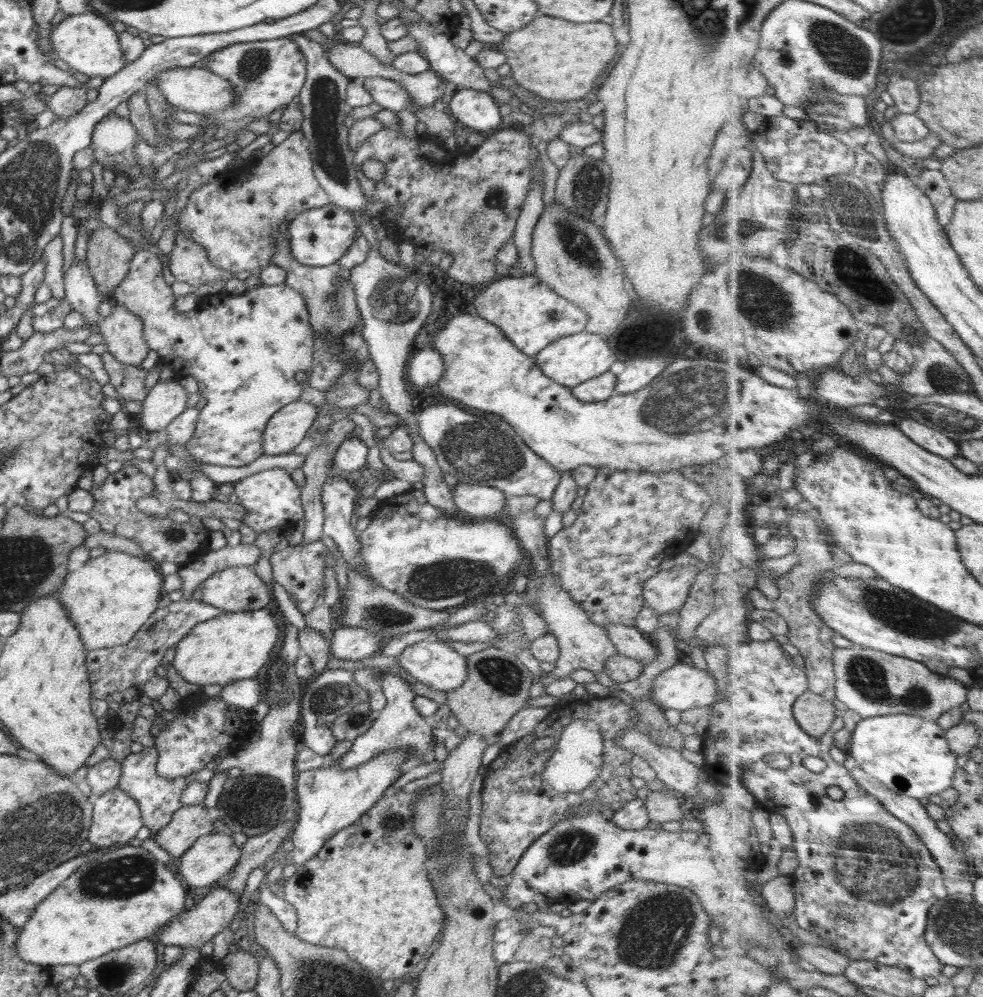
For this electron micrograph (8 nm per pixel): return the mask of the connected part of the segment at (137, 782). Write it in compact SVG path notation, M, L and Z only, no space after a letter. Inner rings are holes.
M144 747L139 754L131 752L121 763L122 773L118 785L128 796L134 797L134 800L139 802L142 822L150 829L151 837L156 836L172 820L173 814L183 805L179 801L183 790L194 780L194 776L177 780L158 776L157 761L158 754L154 747Z

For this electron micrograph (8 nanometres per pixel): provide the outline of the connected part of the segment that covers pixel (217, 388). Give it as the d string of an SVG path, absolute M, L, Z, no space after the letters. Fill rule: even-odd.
M138 249L134 254L128 275L122 280L122 283L114 289L111 299L113 303L119 303L125 306L130 312L137 314L142 319L143 337L145 338L148 349L155 352L160 357L160 364L162 366L168 365L174 374L180 376L192 376L197 380L198 392L200 396L206 400L206 405L200 411L197 418L194 434L185 442L185 449L202 463L216 465L216 466L233 466L241 467L250 464L255 458L264 455L262 450L263 432L266 428L267 422L272 418L275 412L278 412L283 406L299 400L302 394L302 383L296 381L294 375L297 372L306 373L310 368L312 369L312 362L314 362L314 330L310 320L308 320L308 312L306 303L302 296L285 283L275 286L260 285L256 290L245 291L240 296L230 295L222 291L214 294L214 298L202 298L202 302L197 302L198 308L195 313L184 314L175 307L175 296L171 290L171 286L166 284L163 278L162 263L154 252L147 252L144 249Z

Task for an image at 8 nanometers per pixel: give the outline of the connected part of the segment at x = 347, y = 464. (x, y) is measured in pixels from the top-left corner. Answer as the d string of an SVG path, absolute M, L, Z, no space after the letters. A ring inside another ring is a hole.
M357 436L347 437L335 452L333 462L346 476L353 479L367 467L366 456L368 456L368 449L369 447Z

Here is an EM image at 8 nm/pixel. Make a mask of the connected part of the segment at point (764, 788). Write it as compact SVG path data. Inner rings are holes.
M772 638L769 641L749 641L742 643L740 646L732 645L726 648L728 654L726 655L726 692L724 692L724 698L721 698L718 702L711 706L711 714L708 722L708 729L706 734L695 742L695 745L699 748L699 751L704 755L704 764L702 767L703 776L709 783L715 784L723 792L734 791L736 787L737 793L741 793L743 796L747 796L751 799L751 804L762 806L766 810L769 810L772 814L781 814L786 817L789 826L793 830L794 842L792 849L797 854L799 859L799 867L794 873L795 881L795 893L796 893L796 908L795 917L799 926L804 930L808 930L821 936L824 939L831 940L832 948L835 946L836 950L841 953L847 954L852 961L864 961L872 960L880 963L881 965L898 966L902 970L909 972L916 978L928 978L933 976L940 981L943 981L947 977L942 974L944 970L944 962L938 955L935 954L934 949L930 946L927 941L927 930L929 929L929 912L933 909L933 906L938 901L945 900L948 897L948 886L946 886L946 880L944 880L944 873L942 867L937 863L933 852L929 850L929 847L922 841L921 835L918 834L910 823L904 822L897 815L892 814L885 803L878 797L870 794L864 786L858 783L858 780L854 778L850 770L845 764L840 764L832 758L830 750L834 748L834 738L836 734L846 727L845 719L842 717L842 713L837 714L838 720L835 722L833 729L824 737L823 740L813 735L808 734L801 724L796 719L794 708L796 702L802 697L802 694L810 691L809 675L808 671L802 670L796 662L794 662L794 655L790 652L786 652L782 648L782 644L778 640ZM776 752L782 752L784 755L788 755L792 759L792 766L787 770L778 770L778 768L772 768L766 764L766 756L768 754L776 754ZM810 756L818 757L826 762L827 768L822 772L816 774L812 770L808 770L804 766L804 760L810 758ZM830 786L839 786L845 792L845 797L841 800L834 800L830 798L828 794L828 788Z

